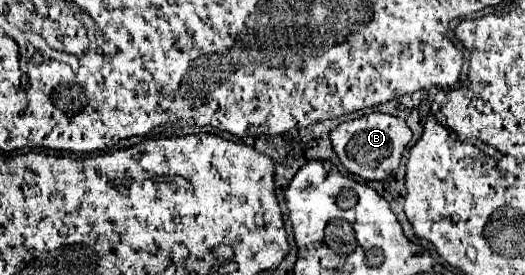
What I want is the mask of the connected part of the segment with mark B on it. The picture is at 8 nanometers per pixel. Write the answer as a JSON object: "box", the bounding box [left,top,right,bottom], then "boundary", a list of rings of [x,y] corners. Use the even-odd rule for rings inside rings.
{"box":[331,113,411,181],"boundary":[[[369,113],[359,119],[345,121],[331,131],[331,143],[345,169],[365,181],[391,179],[399,169],[403,151],[409,141],[411,141],[411,129],[407,127],[407,123],[399,117],[383,113]]]}

